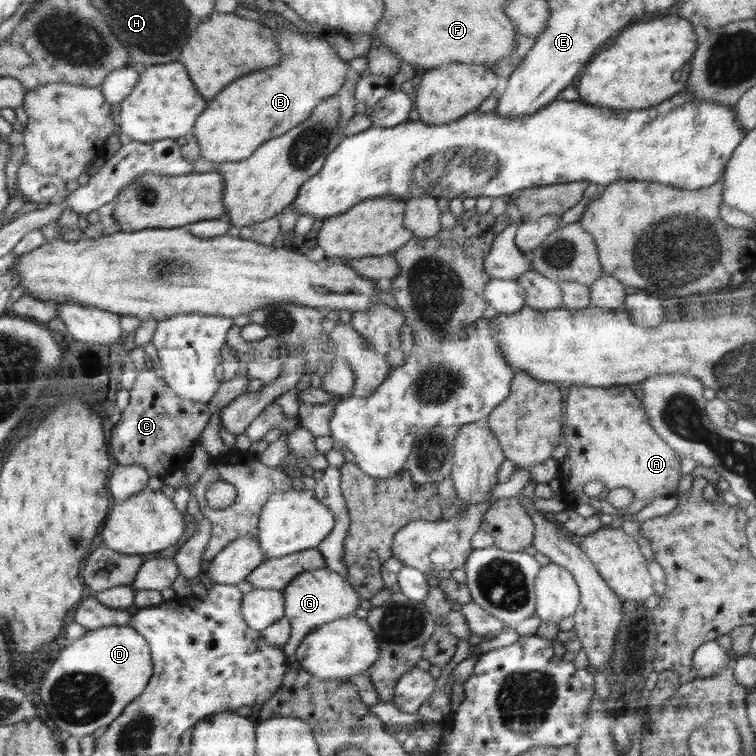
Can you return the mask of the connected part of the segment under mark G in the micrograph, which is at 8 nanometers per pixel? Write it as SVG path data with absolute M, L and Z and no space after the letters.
M319 568L301 572L292 579L286 588L283 588L285 603L284 617L288 618L291 625L291 636L286 645L281 648L288 660L292 660L302 640L314 632L316 628L324 626L346 616L354 616L360 607L359 596L355 588L329 568Z

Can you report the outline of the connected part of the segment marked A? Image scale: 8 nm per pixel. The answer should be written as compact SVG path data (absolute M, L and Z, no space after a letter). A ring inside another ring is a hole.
M586 384L569 385L570 392L564 404L564 421L561 436L566 441L568 454L559 460L557 479L561 484L561 499L574 509L580 503L594 507L596 515L624 514L627 518L632 517L642 508L650 504L658 496L672 496L676 493L678 482L682 478L680 462L682 457L673 451L664 439L654 430L649 423L648 415L642 408L642 404L633 388L629 385L613 385L612 387L591 387ZM591 480L604 482L605 494L615 488L629 488L634 495L634 500L625 510L614 508L605 494L588 497L583 492L584 485Z

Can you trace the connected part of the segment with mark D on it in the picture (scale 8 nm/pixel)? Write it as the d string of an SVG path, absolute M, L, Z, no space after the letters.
M127 625L108 626L88 632L60 652L40 682L40 696L53 728L80 740L116 720L146 688L152 674L146 640Z

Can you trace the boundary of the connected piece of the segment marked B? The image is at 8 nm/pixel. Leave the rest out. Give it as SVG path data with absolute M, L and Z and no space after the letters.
M276 29L281 57L275 67L266 67L248 73L224 87L220 94L207 101L207 107L196 118L191 136L200 146L200 160L212 164L237 162L252 156L264 142L282 136L312 115L314 108L323 100L335 97L349 74L348 62L342 60L324 37L303 35L291 29Z

